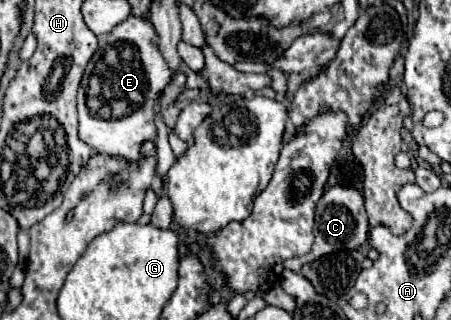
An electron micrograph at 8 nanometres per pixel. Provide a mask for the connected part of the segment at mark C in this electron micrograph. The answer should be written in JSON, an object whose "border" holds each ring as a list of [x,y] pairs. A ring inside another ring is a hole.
{"border":[[[345,186],[327,188],[325,194],[321,196],[319,204],[317,204],[315,244],[313,244],[311,252],[305,254],[305,256],[299,256],[295,260],[287,260],[285,268],[293,270],[293,272],[299,272],[303,264],[317,260],[323,254],[331,254],[331,252],[337,252],[337,250],[343,250],[343,248],[345,250],[355,250],[363,242],[367,242],[367,234],[369,234],[369,222],[367,222],[367,214],[365,214],[365,206],[363,206],[363,194],[357,192],[355,188],[345,188]]]}

